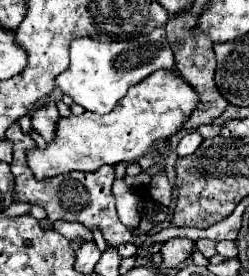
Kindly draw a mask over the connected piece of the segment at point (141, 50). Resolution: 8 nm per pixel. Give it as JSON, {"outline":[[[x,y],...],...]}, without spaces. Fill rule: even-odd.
{"outline":[[[157,28],[147,36],[137,36],[121,42],[99,42],[93,38],[79,38],[71,42],[71,64],[55,80],[57,88],[71,96],[75,104],[97,114],[109,114],[133,84],[139,84],[155,70],[173,70],[175,60],[167,44],[165,30]]]}

